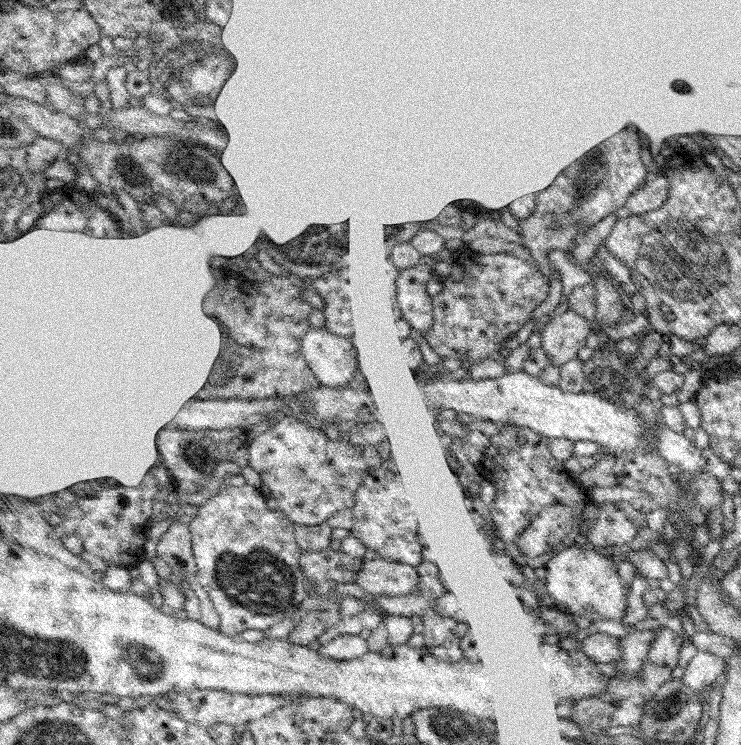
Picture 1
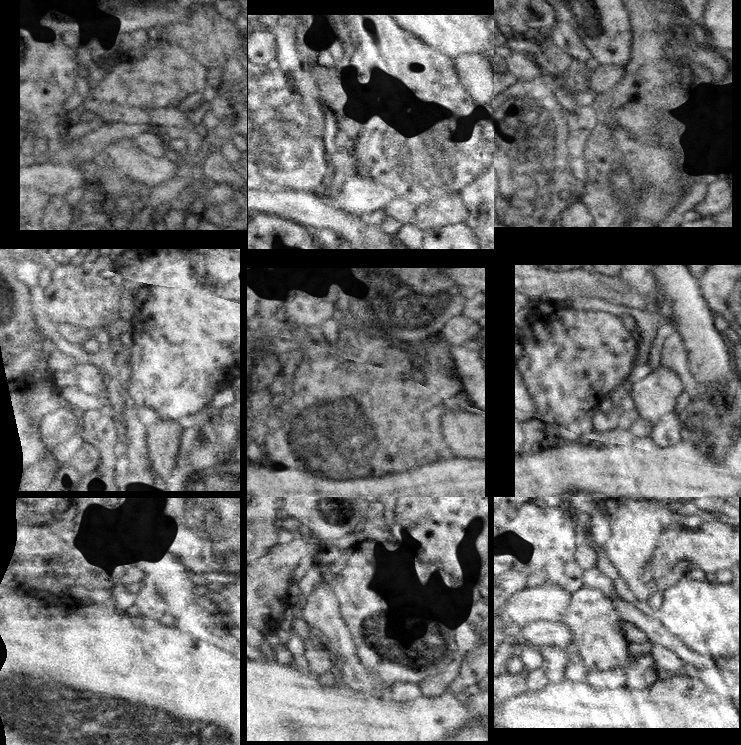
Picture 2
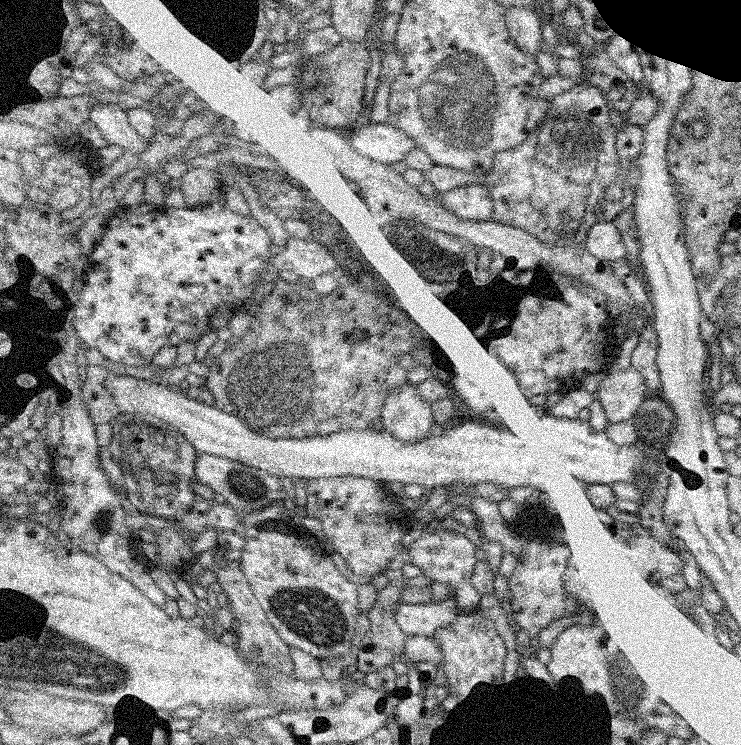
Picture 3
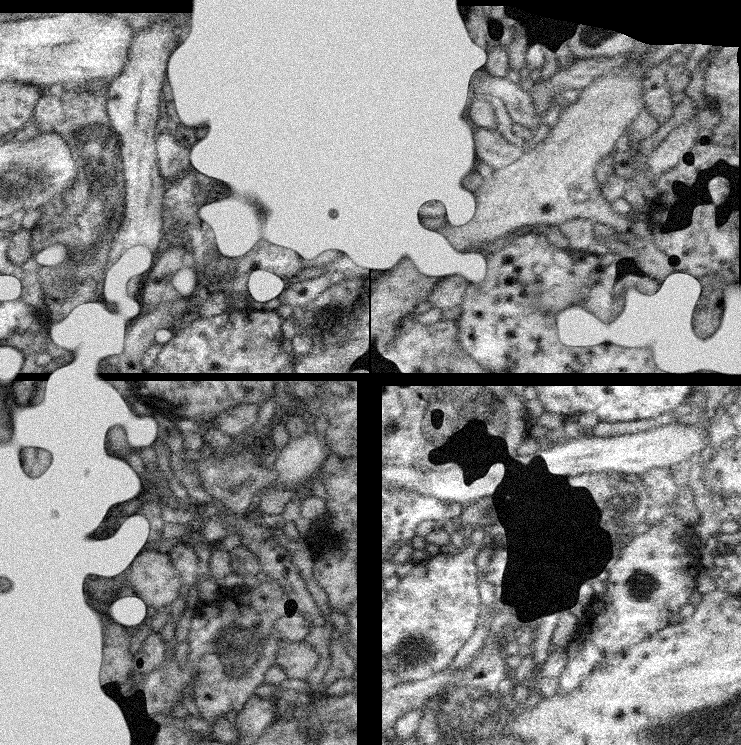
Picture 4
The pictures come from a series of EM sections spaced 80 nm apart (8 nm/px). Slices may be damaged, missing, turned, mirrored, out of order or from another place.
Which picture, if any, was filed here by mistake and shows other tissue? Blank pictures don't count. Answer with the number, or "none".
none

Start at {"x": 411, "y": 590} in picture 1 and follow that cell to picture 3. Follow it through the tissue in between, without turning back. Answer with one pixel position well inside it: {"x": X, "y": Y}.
{"x": 425, "y": 620}

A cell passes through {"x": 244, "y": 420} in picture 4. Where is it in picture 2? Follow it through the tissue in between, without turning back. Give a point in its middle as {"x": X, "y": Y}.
{"x": 478, "y": 383}

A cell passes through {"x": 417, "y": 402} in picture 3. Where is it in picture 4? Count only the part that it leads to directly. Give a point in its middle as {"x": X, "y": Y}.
{"x": 301, "y": 456}

